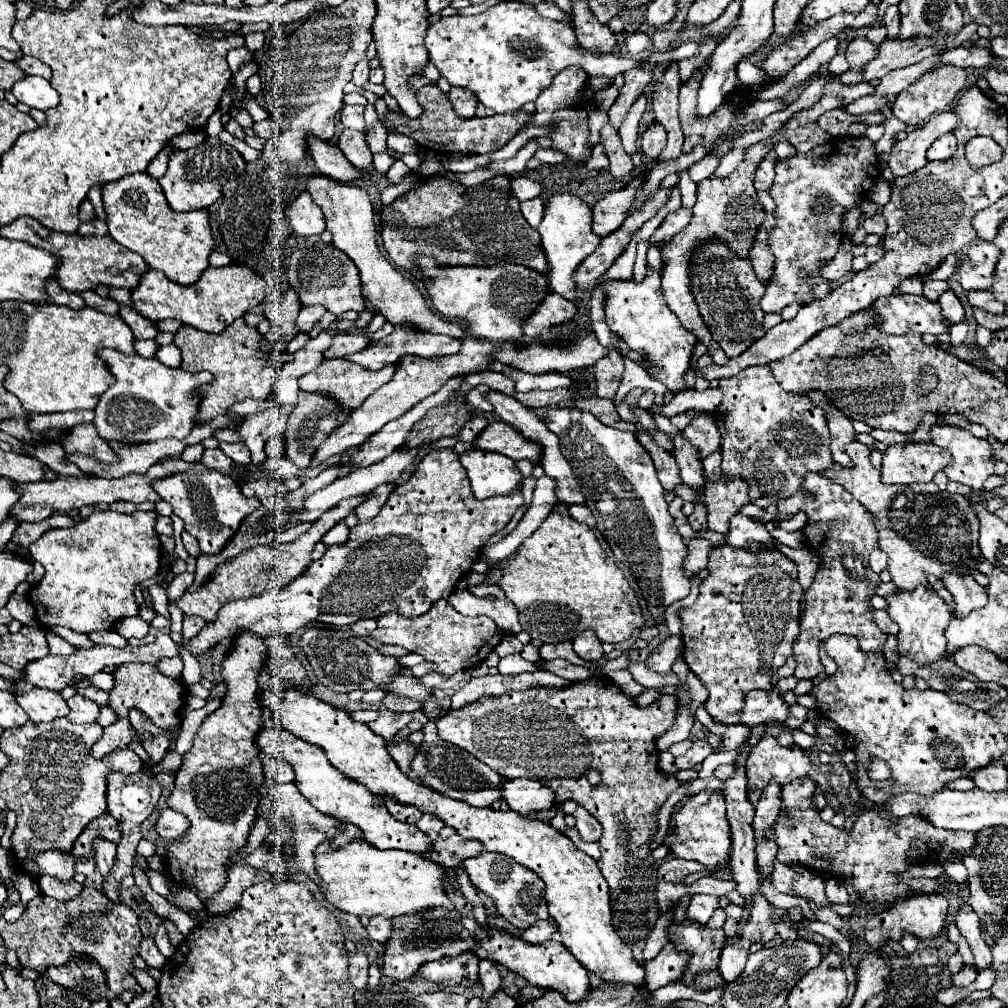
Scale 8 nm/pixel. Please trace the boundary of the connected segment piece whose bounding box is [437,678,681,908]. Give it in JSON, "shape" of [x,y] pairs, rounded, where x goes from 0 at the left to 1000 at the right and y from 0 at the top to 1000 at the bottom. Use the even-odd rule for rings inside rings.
{"shape":[[[594,673],[582,677],[570,677],[563,683],[525,683],[521,687],[507,686],[499,690],[479,690],[479,694],[459,700],[457,704],[445,704],[436,716],[436,730],[451,740],[457,740],[473,754],[481,756],[499,772],[533,772],[533,776],[547,780],[555,796],[570,794],[574,800],[584,804],[598,819],[598,829],[594,831],[596,853],[594,861],[598,871],[606,879],[608,901],[614,897],[620,885],[620,863],[622,853],[628,849],[636,837],[652,825],[652,802],[664,792],[666,786],[674,782],[674,774],[658,768],[652,760],[652,742],[650,734],[668,720],[670,716],[672,690],[660,688],[654,690],[642,702],[636,702],[628,692],[620,690],[606,675]],[[584,764],[596,766],[594,778],[584,778]]]}

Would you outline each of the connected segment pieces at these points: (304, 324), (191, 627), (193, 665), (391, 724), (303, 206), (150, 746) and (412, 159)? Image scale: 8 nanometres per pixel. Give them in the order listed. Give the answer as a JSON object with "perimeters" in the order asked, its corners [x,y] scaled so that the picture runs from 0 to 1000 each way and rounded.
{"perimeters":[[[[303,304],[299,310],[297,310],[297,315],[295,315],[295,321],[297,321],[297,329],[307,329],[309,323],[314,319],[314,315],[318,315],[322,312],[322,304]]],[[[184,611],[182,613],[182,633],[184,635],[193,633],[197,629],[197,625],[199,625],[201,619],[203,619],[203,615],[197,613],[197,611]]],[[[178,643],[178,649],[183,658],[183,663],[181,666],[183,678],[186,681],[197,678],[200,670],[196,655],[183,643]]],[[[382,708],[376,710],[374,714],[366,716],[366,724],[370,724],[372,728],[380,730],[384,736],[390,734],[390,730],[394,728],[394,724],[402,722],[408,716],[408,708]]],[[[299,190],[285,206],[289,226],[297,234],[311,234],[322,228],[322,214],[305,190]]],[[[154,730],[152,734],[142,736],[144,744],[146,744],[148,750],[150,750],[148,760],[154,760],[154,758],[158,758],[158,756],[164,752],[164,748],[166,748],[166,744],[168,744],[168,738],[170,738],[170,734],[168,734],[166,730]]],[[[386,148],[385,153],[392,157],[399,159],[402,163],[406,166],[407,169],[416,171],[417,164],[416,164],[416,156],[414,153],[396,153],[391,149]]]]}

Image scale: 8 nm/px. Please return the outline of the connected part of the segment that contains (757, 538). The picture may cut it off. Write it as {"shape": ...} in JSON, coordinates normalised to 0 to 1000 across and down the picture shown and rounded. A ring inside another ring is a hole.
{"shape":[[[731,510],[731,514],[727,514],[723,530],[719,532],[721,540],[729,542],[729,544],[741,544],[743,538],[753,538],[759,542],[759,546],[771,546],[771,536],[763,530],[763,526],[759,524],[757,518],[749,518],[743,512]]]}

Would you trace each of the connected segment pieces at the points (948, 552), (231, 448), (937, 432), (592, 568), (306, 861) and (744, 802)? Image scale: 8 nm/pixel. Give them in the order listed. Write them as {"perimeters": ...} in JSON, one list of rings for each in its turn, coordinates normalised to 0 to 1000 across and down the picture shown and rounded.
{"perimeters":[[[[854,438],[842,442],[842,452],[846,454],[846,464],[826,460],[816,472],[834,480],[870,514],[874,546],[882,550],[880,565],[894,585],[904,587],[910,581],[924,583],[920,569],[926,569],[934,575],[939,567],[965,569],[965,565],[969,565],[973,552],[969,538],[971,522],[969,512],[965,506],[961,506],[957,492],[936,488],[926,478],[896,482],[896,486],[876,480],[872,468],[862,458],[862,444]]],[[[219,438],[217,444],[231,456],[231,458],[249,458],[249,450],[245,446],[245,442],[241,438],[231,438],[231,440],[225,440],[225,438]]],[[[928,423],[924,431],[926,440],[941,446],[945,452],[945,458],[938,464],[939,474],[959,480],[965,484],[965,488],[971,488],[975,478],[987,468],[985,442],[949,423]]],[[[553,500],[545,514],[529,528],[529,532],[525,532],[509,552],[493,558],[491,562],[495,560],[501,567],[495,577],[497,585],[515,605],[515,617],[519,625],[537,637],[553,639],[568,635],[574,627],[588,623],[596,637],[612,639],[622,635],[630,625],[636,625],[640,621],[634,593],[624,581],[620,569],[616,567],[616,563],[612,563],[610,558],[606,558],[598,550],[598,544],[590,534],[588,526],[582,520],[576,520],[564,512],[561,500]]],[[[291,776],[287,778],[275,778],[269,784],[269,792],[271,792],[271,804],[269,810],[275,817],[287,819],[291,823],[291,849],[289,849],[289,857],[293,859],[293,863],[305,871],[309,871],[314,879],[316,875],[316,867],[313,863],[313,841],[318,837],[318,833],[324,833],[328,837],[328,841],[340,841],[344,837],[348,837],[350,833],[360,833],[360,825],[358,821],[354,821],[352,817],[344,817],[338,813],[332,813],[324,808],[318,808],[314,802],[311,802],[309,798],[303,798],[303,792],[297,788],[297,784],[293,782]]],[[[737,744],[737,748],[729,754],[729,758],[731,758],[731,768],[725,772],[725,774],[721,774],[721,776],[717,776],[717,788],[719,788],[719,796],[721,796],[721,813],[723,813],[723,817],[725,817],[725,831],[727,831],[727,875],[731,877],[731,885],[739,891],[739,897],[737,897],[737,909],[733,911],[733,915],[731,915],[731,927],[729,929],[725,929],[725,931],[721,931],[719,933],[719,938],[721,937],[729,937],[729,935],[733,935],[735,933],[735,929],[737,929],[737,919],[741,917],[741,913],[743,913],[743,909],[745,909],[745,903],[747,903],[747,889],[753,885],[753,871],[755,871],[755,867],[753,867],[753,863],[751,863],[751,853],[749,853],[749,839],[751,839],[751,835],[749,835],[749,821],[747,821],[747,808],[749,808],[749,800],[743,796],[743,792],[741,792],[741,780],[739,780],[739,752],[741,752],[741,748],[743,748],[743,744]]]]}

